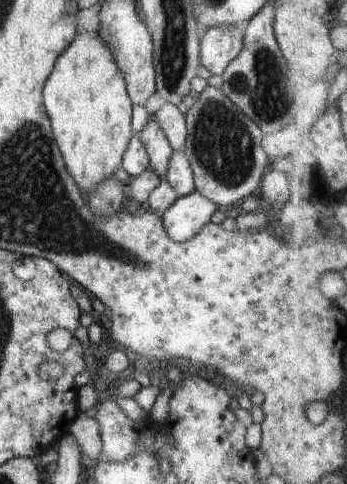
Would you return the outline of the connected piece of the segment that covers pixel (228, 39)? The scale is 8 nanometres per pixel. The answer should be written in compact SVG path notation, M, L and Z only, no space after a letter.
M235 26L207 28L200 38L200 63L221 76L242 50L244 32Z

